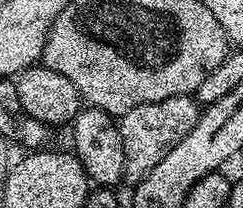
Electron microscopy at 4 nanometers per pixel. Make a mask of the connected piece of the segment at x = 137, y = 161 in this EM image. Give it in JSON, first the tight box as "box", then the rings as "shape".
{"box":[118,95,200,183],"shape":[[[176,95],[158,102],[147,102],[132,108],[118,120],[122,136],[124,179],[127,183],[140,182],[158,161],[183,140],[200,115],[196,100],[189,95]]]}

